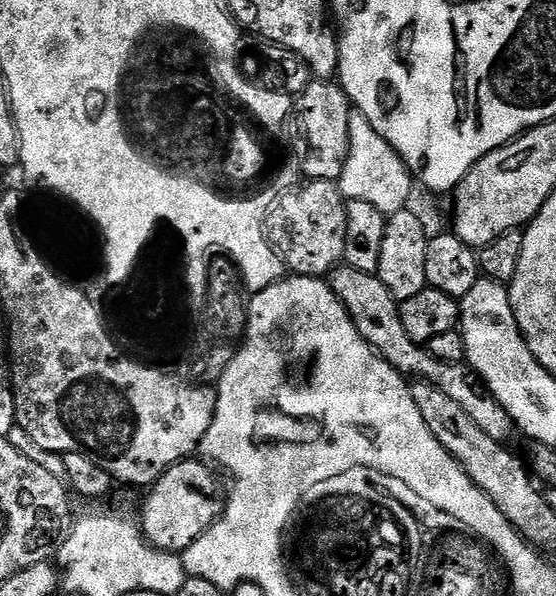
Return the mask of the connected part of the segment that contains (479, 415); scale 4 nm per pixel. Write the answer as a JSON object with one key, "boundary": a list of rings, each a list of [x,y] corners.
{"boundary":[[[340,264],[327,277],[333,294],[340,299],[343,307],[349,312],[350,319],[355,323],[359,335],[379,354],[386,363],[406,379],[416,379],[431,383],[443,395],[447,395],[454,403],[459,403],[472,421],[478,425],[491,439],[505,443],[515,433],[511,415],[491,395],[481,376],[473,372],[469,364],[442,363],[435,359],[424,344],[415,342],[407,335],[407,327],[403,327],[403,319],[399,303],[383,287],[383,283],[372,273],[355,271],[347,264]]]}

